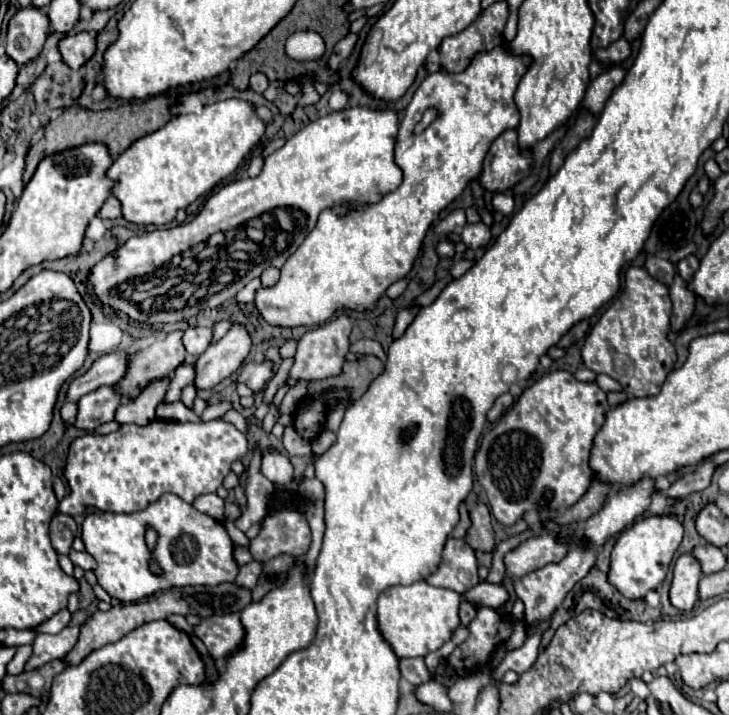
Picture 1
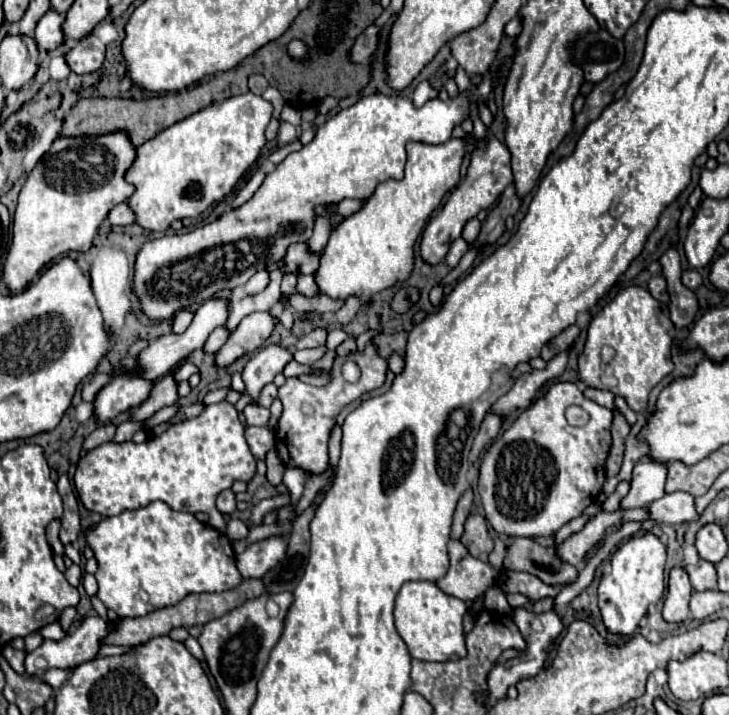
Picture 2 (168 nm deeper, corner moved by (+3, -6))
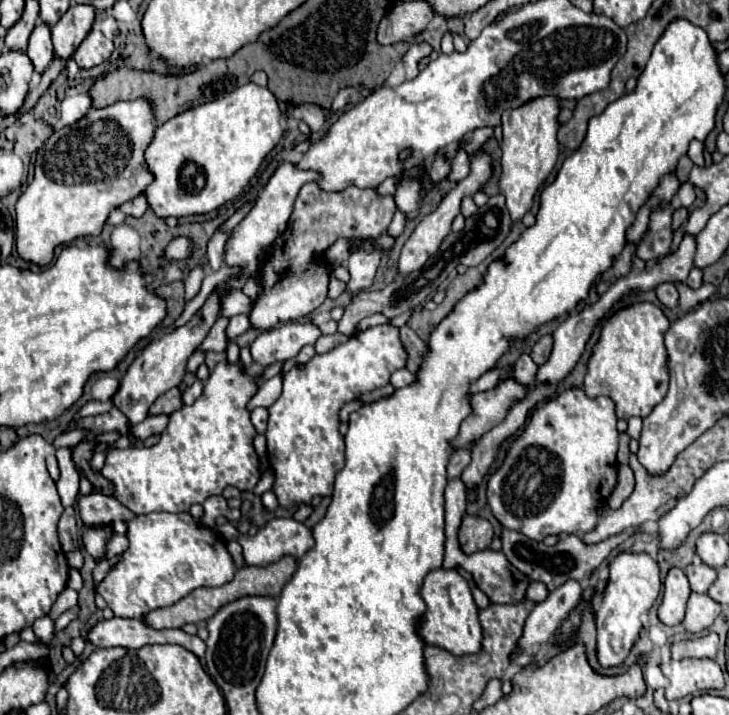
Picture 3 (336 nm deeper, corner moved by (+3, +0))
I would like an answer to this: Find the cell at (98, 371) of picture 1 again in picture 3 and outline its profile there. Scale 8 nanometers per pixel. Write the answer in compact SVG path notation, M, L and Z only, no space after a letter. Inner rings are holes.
M229 292L225 300L221 300L221 316L219 318L231 318L235 314L249 312L253 306L251 298L247 298L243 292Z

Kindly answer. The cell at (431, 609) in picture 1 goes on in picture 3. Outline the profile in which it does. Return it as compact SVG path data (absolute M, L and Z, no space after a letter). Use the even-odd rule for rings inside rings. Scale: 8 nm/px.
M433 570L425 576L421 584L421 598L425 602L425 612L419 620L419 638L437 648L445 648L453 656L475 654L481 650L481 626L477 618L477 606L473 602L467 580L457 570Z

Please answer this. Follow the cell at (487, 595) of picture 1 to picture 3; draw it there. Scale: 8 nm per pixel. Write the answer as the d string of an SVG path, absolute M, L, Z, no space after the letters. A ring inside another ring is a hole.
M531 582L529 588L527 588L527 592L525 592L525 600L533 600L535 604L539 604L541 600L547 598L547 594L549 594L549 590L545 588L545 584L541 584L541 582Z

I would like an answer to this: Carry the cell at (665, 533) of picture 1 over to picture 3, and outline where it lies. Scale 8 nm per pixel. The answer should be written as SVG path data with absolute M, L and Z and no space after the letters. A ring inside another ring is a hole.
M619 552L613 562L609 564L609 580L605 584L605 592L603 592L603 600L601 600L601 608L597 608L595 612L595 622L597 622L597 656L599 656L599 662L601 666L619 666L633 642L637 640L639 636L639 628L641 628L641 614L645 614L653 602L657 600L661 592L661 580L659 580L659 564L657 560L647 554L647 552Z

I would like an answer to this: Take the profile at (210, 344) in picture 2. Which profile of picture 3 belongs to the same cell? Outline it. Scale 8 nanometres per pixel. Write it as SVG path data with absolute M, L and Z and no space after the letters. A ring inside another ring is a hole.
M239 314L239 316L229 318L229 324L227 324L227 330L225 332L227 332L227 338L229 340L235 340L245 330L249 330L249 318L245 314Z

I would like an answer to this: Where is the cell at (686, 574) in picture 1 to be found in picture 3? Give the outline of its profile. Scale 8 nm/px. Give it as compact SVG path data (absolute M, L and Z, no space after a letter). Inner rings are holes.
M671 568L663 584L663 600L659 606L659 620L663 624L675 626L685 616L685 606L689 598L689 580L681 568Z

